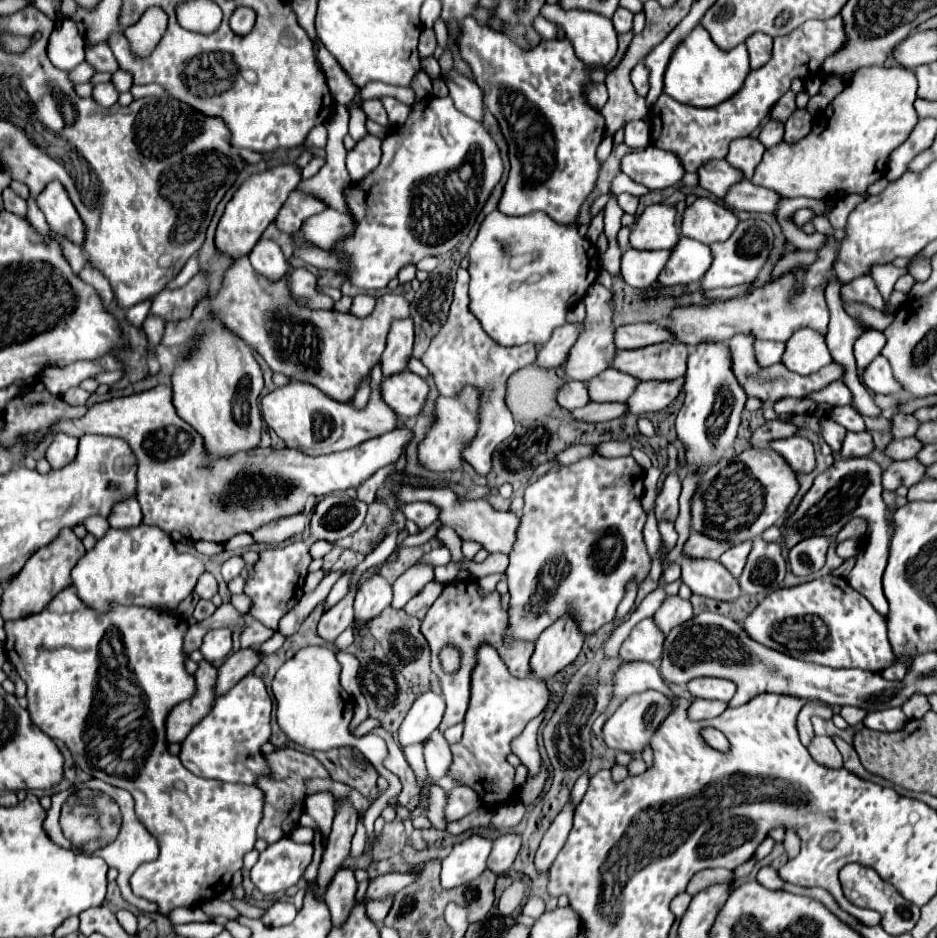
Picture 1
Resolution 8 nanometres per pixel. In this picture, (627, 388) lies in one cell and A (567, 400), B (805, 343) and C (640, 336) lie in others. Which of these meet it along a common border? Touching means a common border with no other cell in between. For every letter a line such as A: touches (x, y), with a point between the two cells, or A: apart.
A: touches (588, 392)
B: apart
C: apart

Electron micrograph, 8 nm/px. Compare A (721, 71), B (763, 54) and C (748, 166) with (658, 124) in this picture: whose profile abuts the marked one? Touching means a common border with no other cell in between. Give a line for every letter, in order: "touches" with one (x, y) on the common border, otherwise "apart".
A: touches (712, 105)
B: touches (769, 60)
C: touches (732, 141)

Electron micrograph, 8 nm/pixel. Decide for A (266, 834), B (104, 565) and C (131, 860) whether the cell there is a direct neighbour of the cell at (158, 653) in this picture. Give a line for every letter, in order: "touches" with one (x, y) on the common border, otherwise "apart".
A: touches (263, 809)
B: touches (117, 604)
C: touches (145, 829)

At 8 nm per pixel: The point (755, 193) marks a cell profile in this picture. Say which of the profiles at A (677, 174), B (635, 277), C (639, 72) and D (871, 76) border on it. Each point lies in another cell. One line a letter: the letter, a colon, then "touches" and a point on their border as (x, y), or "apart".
A: apart
B: apart
C: apart
D: touches (766, 187)

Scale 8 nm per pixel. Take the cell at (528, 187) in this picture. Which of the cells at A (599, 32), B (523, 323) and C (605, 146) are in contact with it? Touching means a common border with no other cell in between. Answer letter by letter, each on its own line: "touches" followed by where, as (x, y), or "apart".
A: touches (579, 57)
B: touches (537, 211)
C: touches (597, 149)

